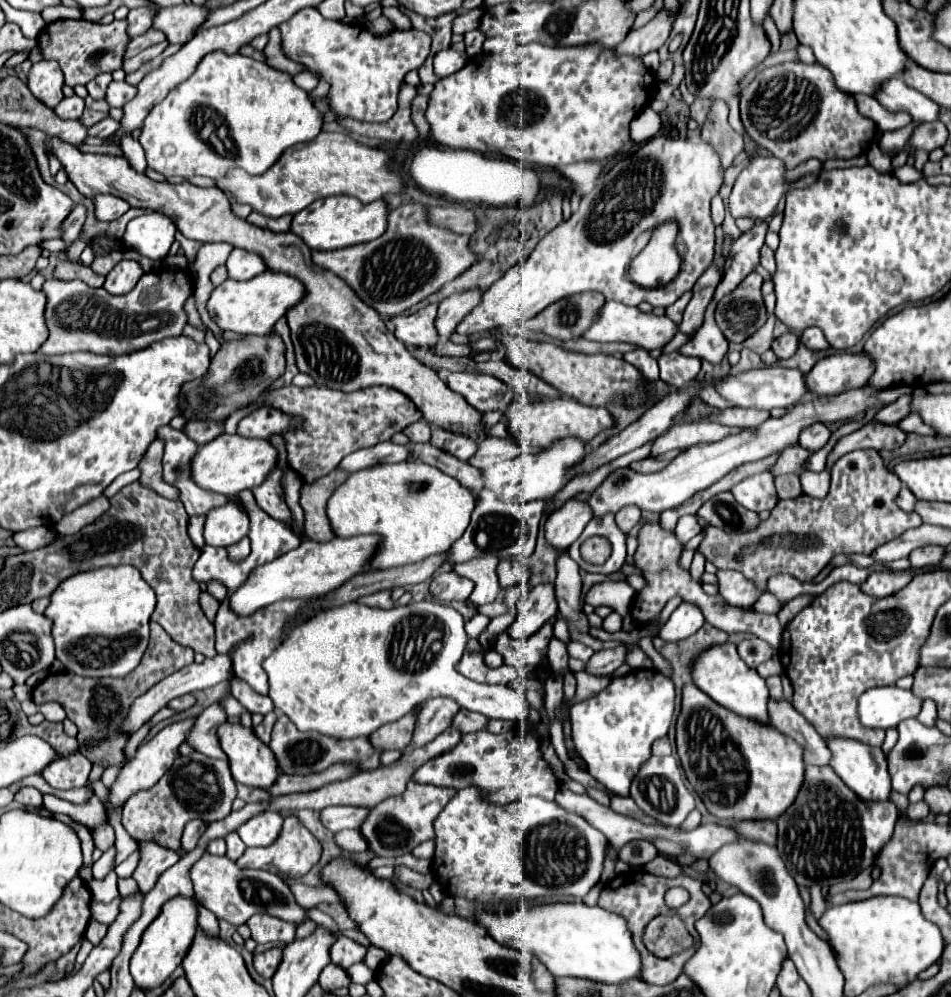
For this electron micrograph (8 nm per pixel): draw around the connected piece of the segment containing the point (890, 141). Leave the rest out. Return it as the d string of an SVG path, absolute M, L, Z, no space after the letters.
M911 121L911 123L909 123L907 127L903 127L903 129L883 133L883 135L881 135L881 139L879 139L881 149L883 149L883 151L895 151L895 149L903 151L903 147L907 145L907 141L909 141L911 133L917 129L917 125L921 125L921 123L919 123L919 121Z

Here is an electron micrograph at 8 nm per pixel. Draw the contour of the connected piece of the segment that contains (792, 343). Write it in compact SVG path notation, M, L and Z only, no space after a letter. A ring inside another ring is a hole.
M787 331L777 339L777 343L771 345L771 349L777 355L777 359L789 359L795 355L797 345L799 345L799 335L793 331Z

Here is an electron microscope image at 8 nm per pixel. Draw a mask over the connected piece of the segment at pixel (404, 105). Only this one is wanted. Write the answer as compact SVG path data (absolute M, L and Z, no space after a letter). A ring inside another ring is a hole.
M405 83L401 87L401 95L399 95L399 109L387 123L373 125L373 123L361 123L361 121L339 119L339 117L337 117L337 123L341 123L345 129L349 129L357 135L377 137L383 141L415 141L419 137L419 133L411 121L411 101L415 99L415 95L417 95L417 89Z

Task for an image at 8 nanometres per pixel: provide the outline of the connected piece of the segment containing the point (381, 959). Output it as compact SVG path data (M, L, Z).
M369 947L367 957L365 957L365 963L367 963L371 969L377 969L377 967L381 967L381 963L385 963L387 957L389 957L389 955L385 955L381 949L377 949L377 947Z

